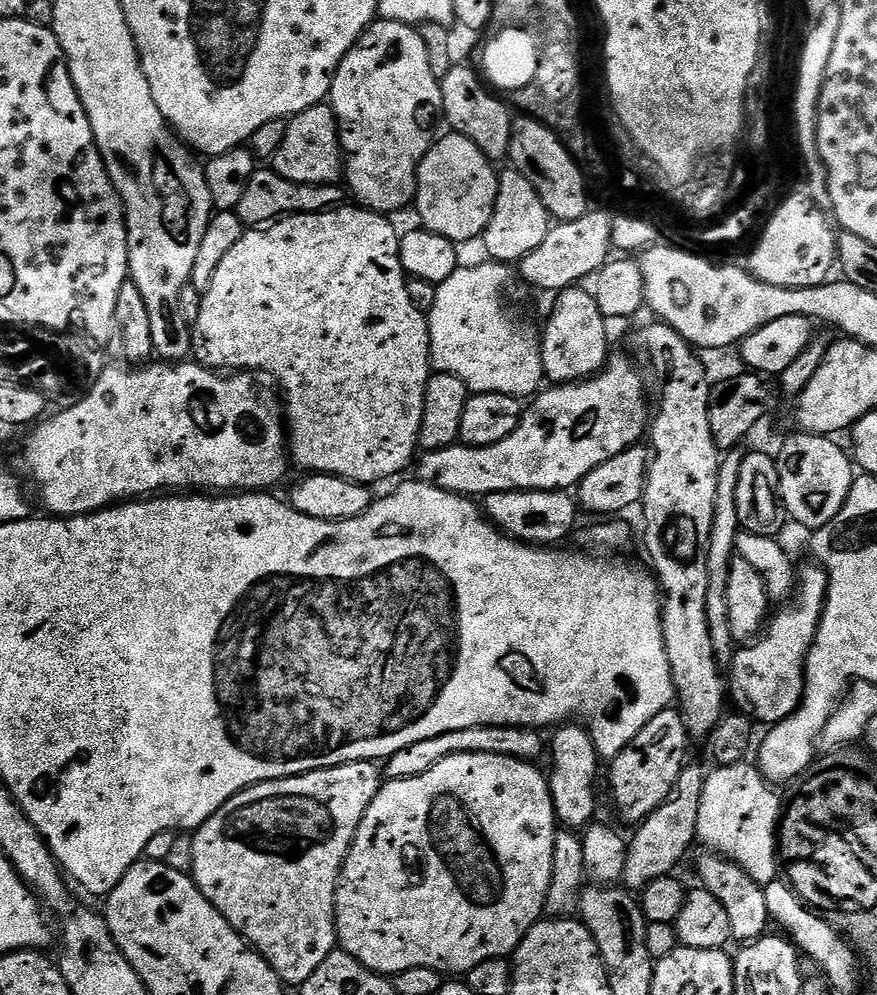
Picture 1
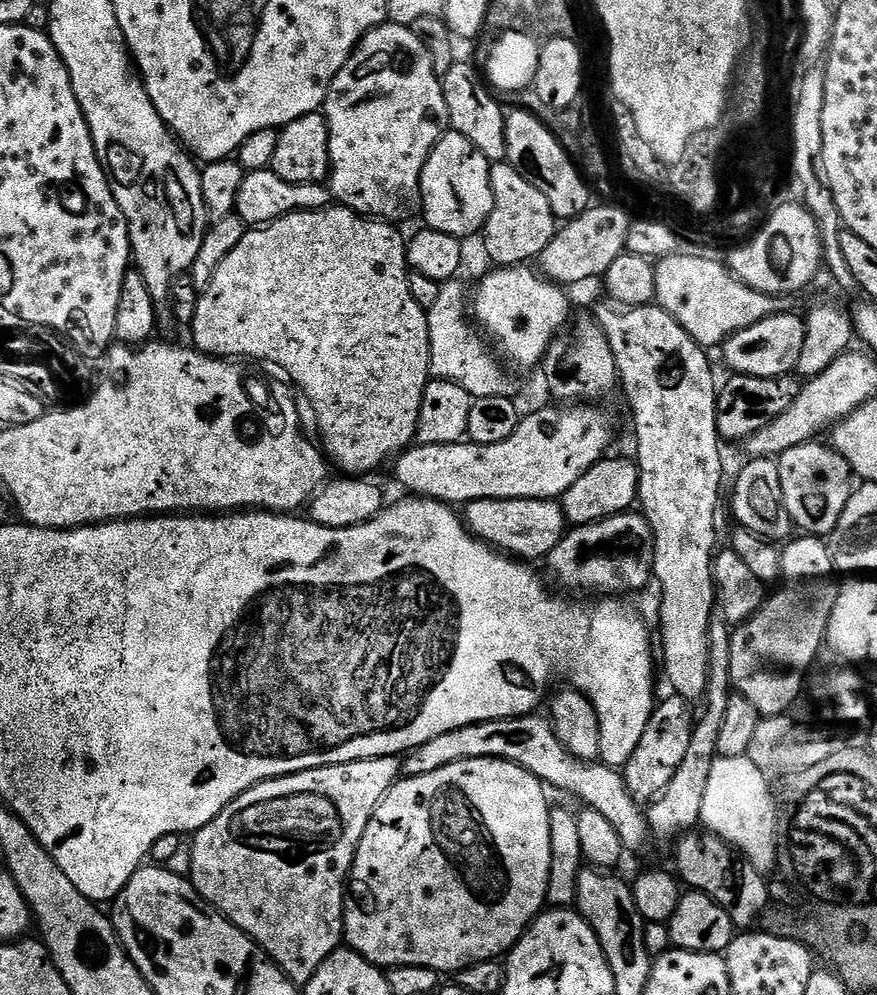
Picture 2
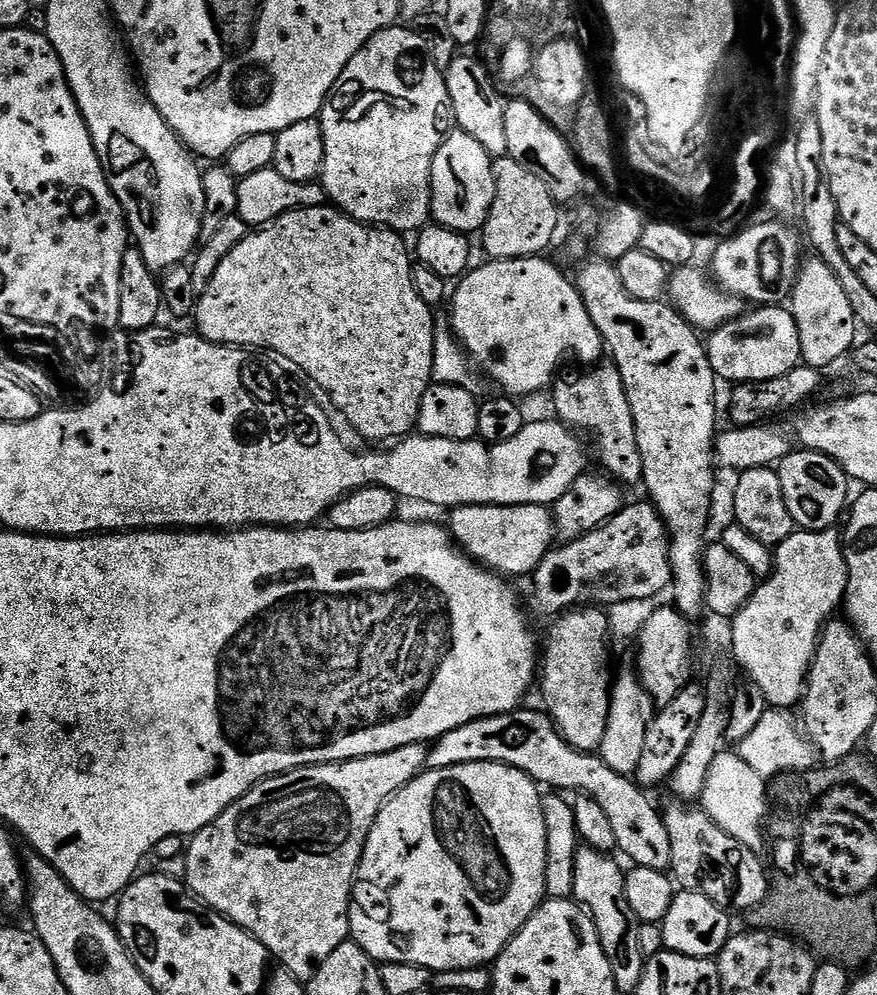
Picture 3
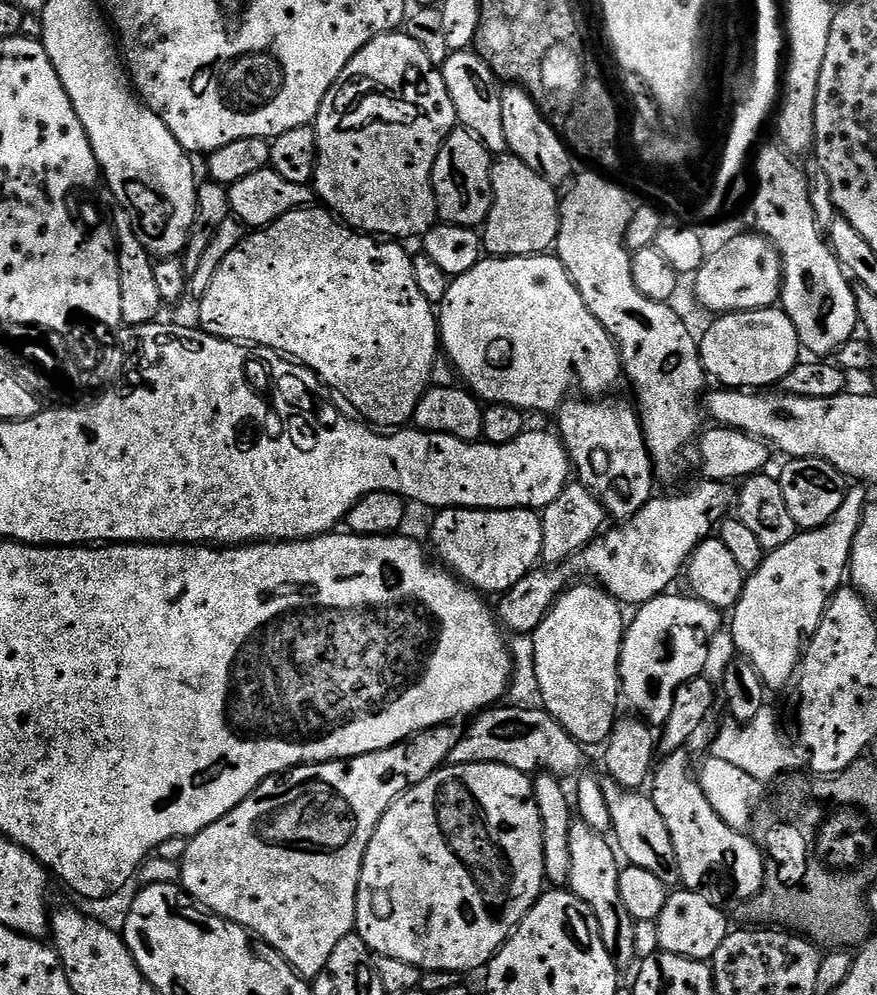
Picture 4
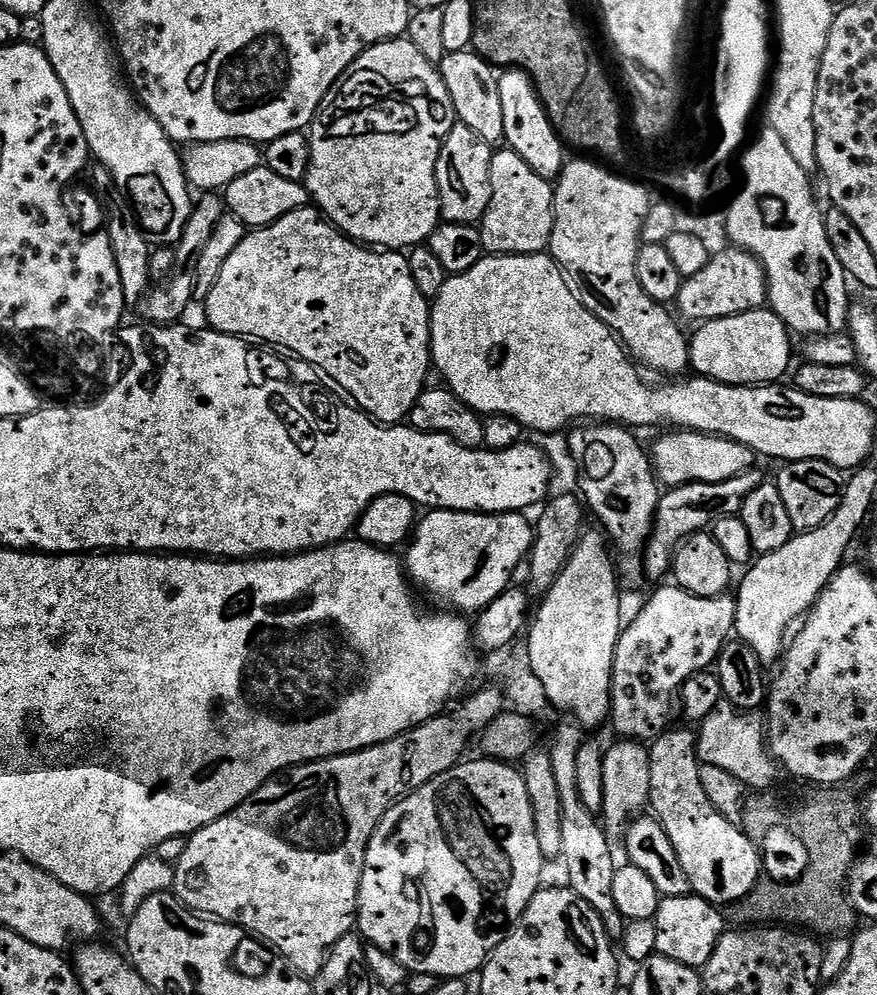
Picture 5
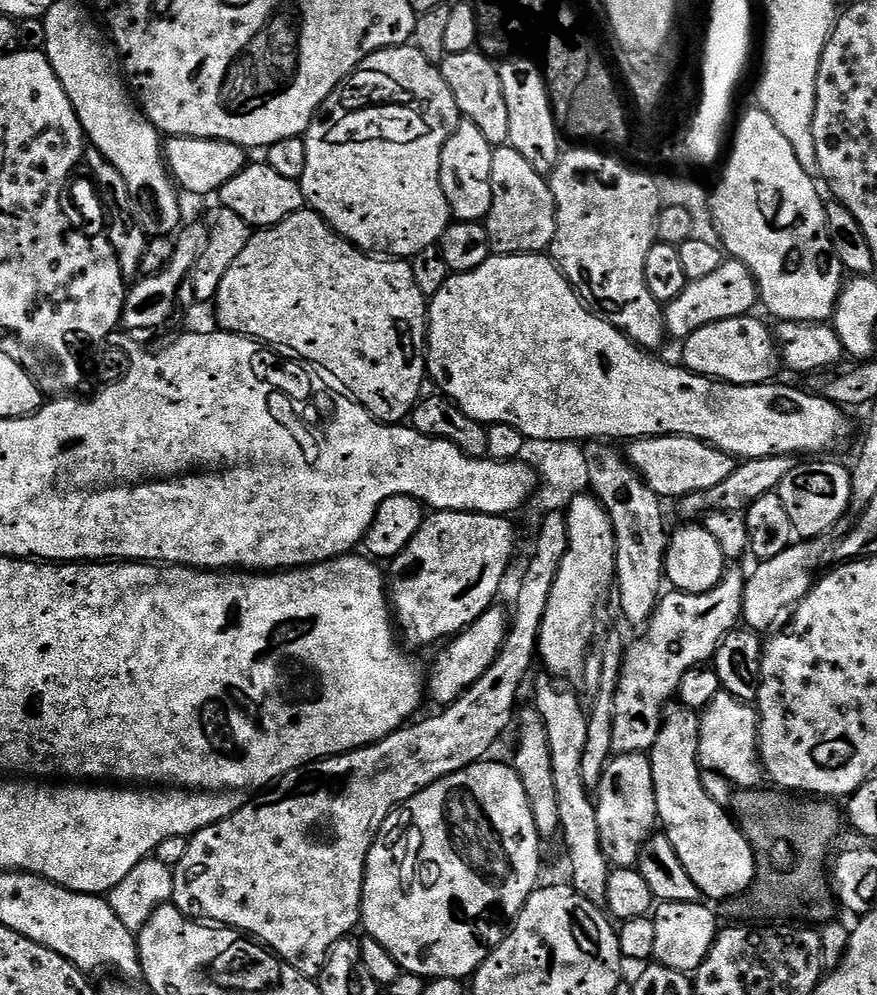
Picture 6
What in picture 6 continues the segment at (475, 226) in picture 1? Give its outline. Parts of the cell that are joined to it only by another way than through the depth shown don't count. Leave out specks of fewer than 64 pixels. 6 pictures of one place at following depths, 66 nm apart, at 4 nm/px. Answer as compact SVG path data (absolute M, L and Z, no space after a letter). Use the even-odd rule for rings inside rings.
M461 119L461 122L450 134L440 152L440 181L446 194L449 213L456 220L483 221L492 205L492 179L490 162L494 145L486 142L482 130L474 122Z

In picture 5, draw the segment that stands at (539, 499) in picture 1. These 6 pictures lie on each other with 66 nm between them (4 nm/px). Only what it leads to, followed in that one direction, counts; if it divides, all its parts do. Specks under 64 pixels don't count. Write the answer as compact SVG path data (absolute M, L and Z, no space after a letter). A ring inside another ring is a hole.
M437 508L429 511L427 514L419 517L418 523L414 529L414 535L411 537L410 543L407 545L408 560L406 556L406 575L417 589L428 588L428 592L432 596L437 596L441 600L441 605L447 606L449 609L455 610L460 614L479 614L484 611L486 606L490 606L490 602L494 602L494 598L498 598L513 583L512 575L516 572L516 567L523 565L527 561L528 553L532 550L532 534L534 524L531 519L527 520L524 512L498 512L489 514L486 512L455 512L449 508Z

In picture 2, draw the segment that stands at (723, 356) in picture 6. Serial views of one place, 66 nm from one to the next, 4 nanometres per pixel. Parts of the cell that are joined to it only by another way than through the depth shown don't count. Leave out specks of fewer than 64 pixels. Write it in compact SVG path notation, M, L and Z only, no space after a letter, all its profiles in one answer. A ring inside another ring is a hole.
M791 311L768 316L762 322L754 322L754 326L735 332L730 339L724 341L722 351L728 363L728 372L742 376L758 378L779 378L796 372L798 354L802 354L804 341L804 322Z

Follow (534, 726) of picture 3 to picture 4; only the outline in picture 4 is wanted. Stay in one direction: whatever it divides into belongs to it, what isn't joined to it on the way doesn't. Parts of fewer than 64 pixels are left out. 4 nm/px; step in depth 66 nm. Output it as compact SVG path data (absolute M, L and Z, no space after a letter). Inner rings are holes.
M493 706L471 721L468 732L450 750L448 764L501 764L519 772L539 774L550 772L554 776L575 777L584 764L585 749L543 707L504 708ZM610 778L600 780L600 789L602 794L606 794L606 806L610 806L611 835L619 855L628 864L638 866L642 870L650 870L650 874L655 874L663 884L679 885L680 871L678 858L674 854L674 842L670 838L670 830L666 830L662 814L658 814L658 806L654 806L651 795L624 788Z

